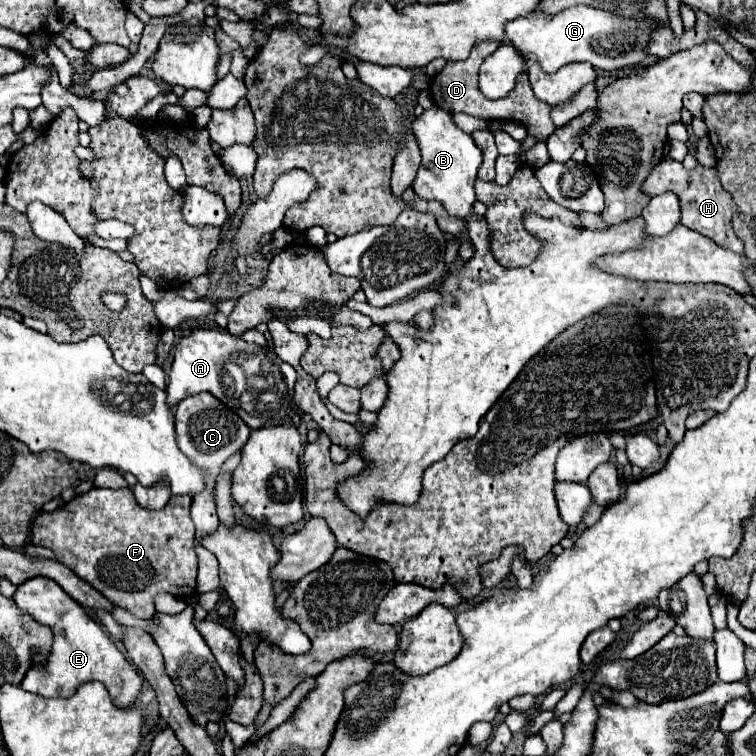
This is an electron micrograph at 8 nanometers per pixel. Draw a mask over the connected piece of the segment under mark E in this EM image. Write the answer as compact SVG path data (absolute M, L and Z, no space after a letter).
M40 576L30 578L26 584L18 586L14 600L18 608L28 612L34 620L50 626L54 636L58 636L58 656L32 656L32 666L20 684L26 692L34 692L44 698L68 698L78 690L80 684L98 680L110 690L112 702L118 708L128 708L136 702L142 688L142 676L132 668L132 664L104 634L104 630L86 614L86 610L76 600L72 600L54 580Z

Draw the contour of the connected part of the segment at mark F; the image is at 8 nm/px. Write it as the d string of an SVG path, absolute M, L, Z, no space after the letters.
M92 488L86 494L76 496L72 502L64 504L54 512L40 512L32 520L32 544L50 548L56 558L66 564L76 576L86 580L98 592L102 592L110 602L128 610L130 614L150 620L154 616L154 596L160 592L174 594L188 600L196 592L196 550L194 550L194 522L190 518L192 496L172 496L170 502L158 510L150 512L142 508L130 488L108 490Z

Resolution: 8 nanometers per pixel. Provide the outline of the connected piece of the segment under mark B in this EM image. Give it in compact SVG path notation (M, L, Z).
M438 106L424 110L424 114L412 122L412 130L422 154L422 164L418 168L418 176L412 184L412 190L422 200L438 200L450 216L466 218L472 212L472 204L476 200L474 180L482 164L482 152L474 144L472 136L462 132L452 122L450 114Z

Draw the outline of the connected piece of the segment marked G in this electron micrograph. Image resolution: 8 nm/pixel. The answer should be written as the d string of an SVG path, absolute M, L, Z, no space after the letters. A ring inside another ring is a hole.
M572 6L560 14L530 12L506 24L506 40L526 60L532 58L548 74L570 62L590 62L600 70L620 70L630 64L640 64L648 58L646 44L652 22L628 20L592 6Z

